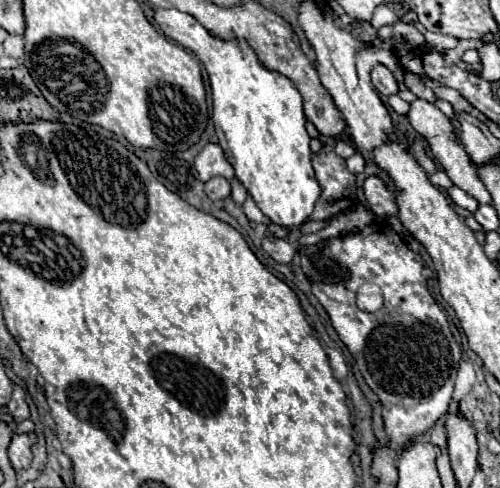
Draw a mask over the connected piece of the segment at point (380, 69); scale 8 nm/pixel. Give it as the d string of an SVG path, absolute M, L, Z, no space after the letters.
M384 65L374 67L372 71L372 85L380 91L380 95L396 95L398 93L398 83L392 77L390 69Z

